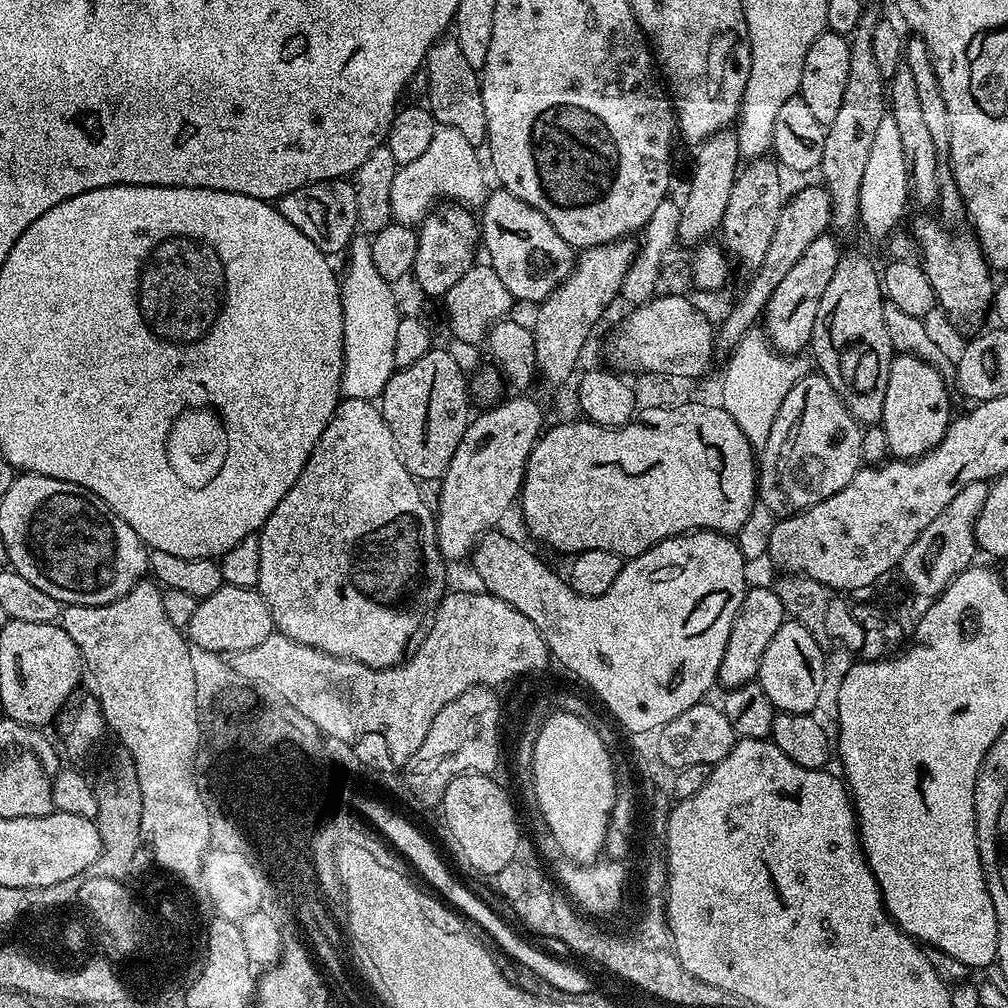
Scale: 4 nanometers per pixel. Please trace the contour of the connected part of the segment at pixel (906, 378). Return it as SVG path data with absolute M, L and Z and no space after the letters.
M911 354L893 355L890 378L886 382L886 402L880 419L884 440L893 457L915 460L936 448L946 434L948 425L954 419L954 411L948 401L948 388L940 375L941 369L927 364L922 358Z

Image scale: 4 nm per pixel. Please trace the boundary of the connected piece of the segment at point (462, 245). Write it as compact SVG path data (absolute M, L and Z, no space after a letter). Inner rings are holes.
M440 202L433 207L425 220L420 221L416 237L418 238L418 254L414 258L411 275L413 277L416 276L417 286L420 287L426 295L442 298L447 294L447 291L458 282L458 278L461 278L462 274L470 270L470 268L477 263L478 257L476 257L476 248L478 252L478 245L482 240L477 217L462 204Z

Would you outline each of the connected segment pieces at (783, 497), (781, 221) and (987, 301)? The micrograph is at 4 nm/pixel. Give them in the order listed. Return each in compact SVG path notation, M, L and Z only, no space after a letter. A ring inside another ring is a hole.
M809 374L801 378L786 398L782 398L782 406L774 418L774 426L770 426L770 438L766 438L766 446L758 456L758 500L766 505L778 518L793 516L795 512L805 512L810 506L830 498L830 494L838 494L842 486L846 486L854 478L854 474L862 467L860 461L861 425L846 410L842 398L830 386L825 376Z
M819 183L804 188L787 197L783 210L778 214L778 226L774 226L774 238L770 238L770 247L766 249L766 258L762 258L762 266L751 273L748 286L744 294L737 300L736 305L728 312L724 325L718 328L718 344L725 350L735 348L736 343L747 332L757 325L764 315L764 307L770 302L770 294L786 278L790 266L802 258L806 246L814 242L814 238L825 235L829 231L832 222L832 199L827 188ZM817 184L817 185L816 185Z
M932 220L914 221L912 232L915 247L916 244L920 247L919 259L922 261L926 278L930 278L937 305L941 309L944 307L945 314L956 324L982 323L984 315L987 312L989 315L994 304L994 283L992 284L993 273L984 258L980 241L968 230L956 232L951 236L942 225L935 224Z

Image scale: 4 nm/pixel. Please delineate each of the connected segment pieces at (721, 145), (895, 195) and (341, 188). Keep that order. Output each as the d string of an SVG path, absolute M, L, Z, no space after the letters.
M725 130L716 132L710 138L706 138L701 144L695 145L696 157L692 160L692 181L688 184L688 201L681 203L681 218L679 219L677 238L681 245L695 246L703 244L708 236L717 231L722 222L722 214L726 214L726 202L730 202L730 190L736 181L736 173L742 164L742 157L738 150L738 138L735 131Z
M886 114L882 122L878 122L878 131L874 133L874 146L870 146L870 158L866 161L866 171L862 173L858 202L862 228L872 236L885 235L884 237L893 231L891 228L904 216L904 207L910 204L906 154L902 150L897 123L890 114Z
M351 179L319 180L313 184L302 186L298 190L290 190L290 194L281 196L274 207L280 211L282 218L294 226L294 230L302 230L314 246L325 254L343 253L352 243L358 232L358 198L356 186Z

